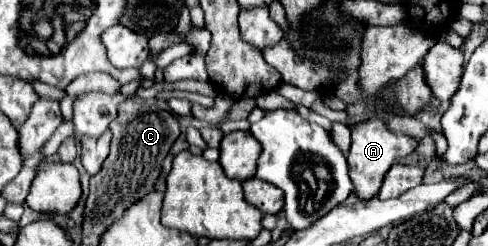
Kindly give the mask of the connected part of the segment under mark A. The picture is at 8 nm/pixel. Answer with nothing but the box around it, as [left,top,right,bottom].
[347,116,419,200]

